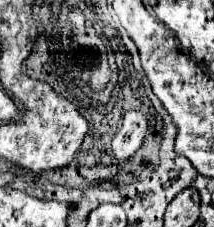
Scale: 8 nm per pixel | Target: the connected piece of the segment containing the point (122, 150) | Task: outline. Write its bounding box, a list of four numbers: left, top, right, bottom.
[112,110,148,162]

